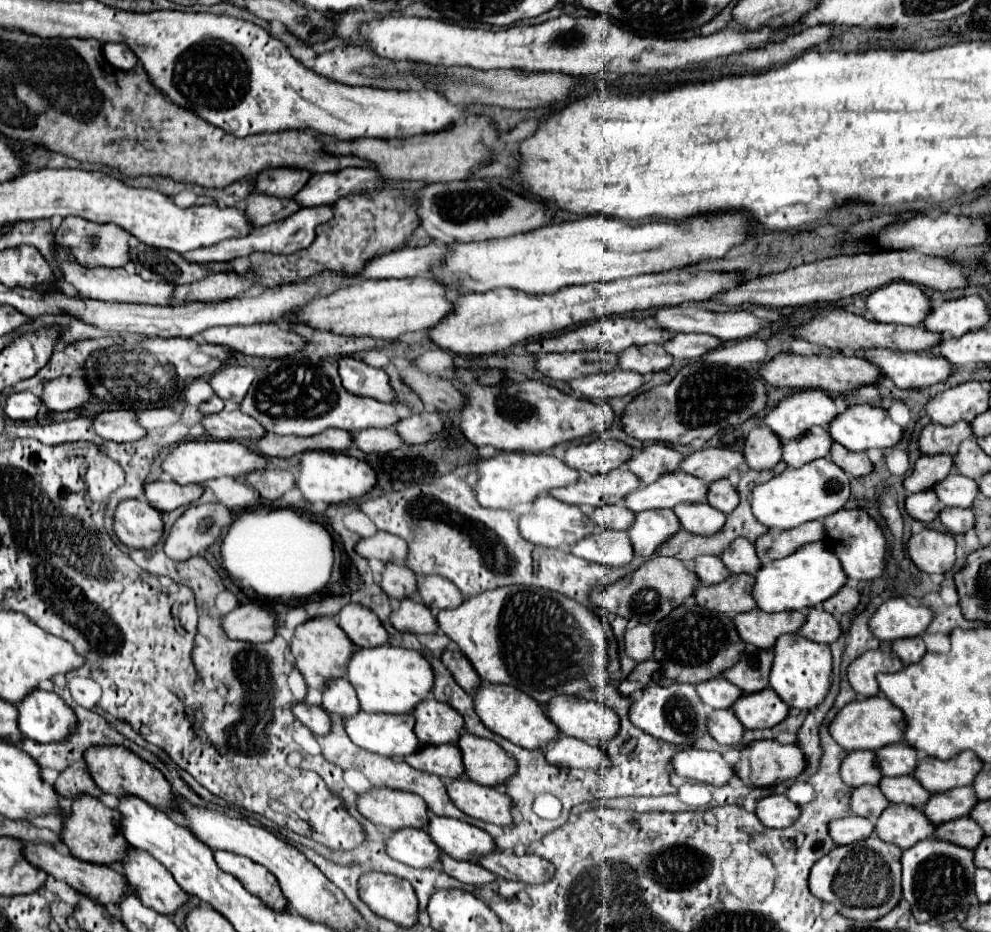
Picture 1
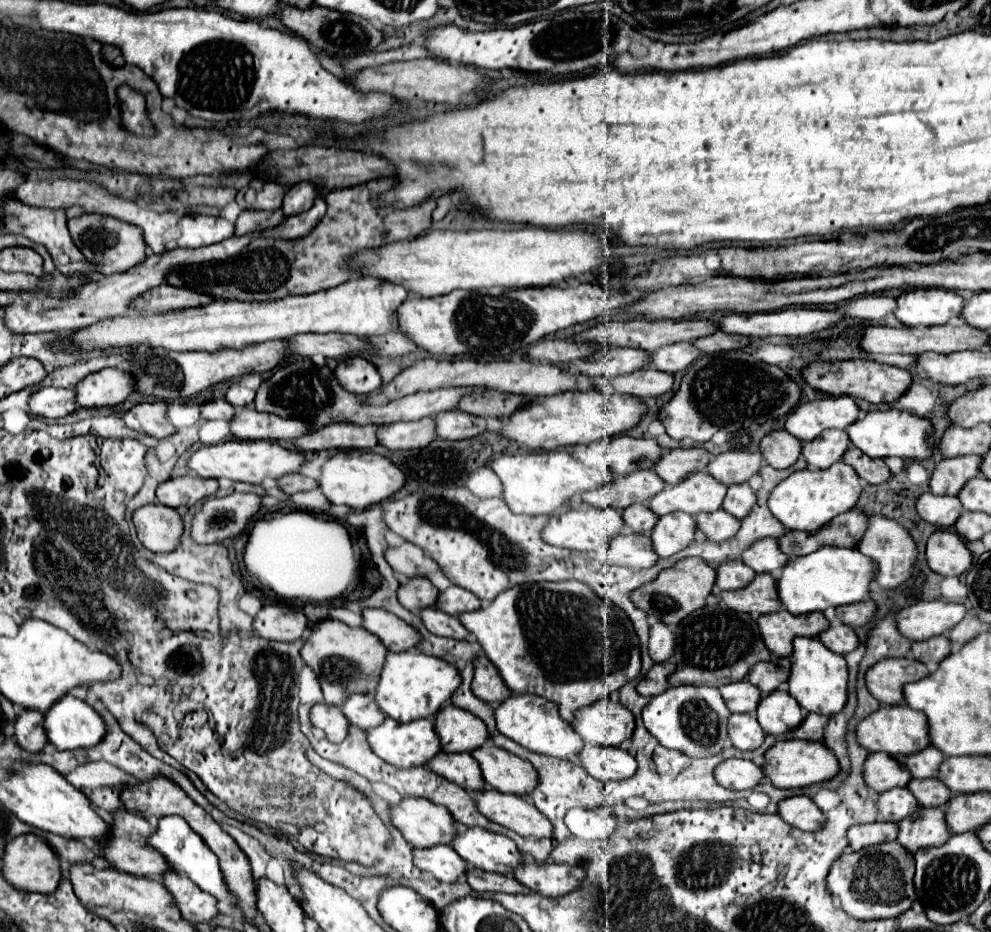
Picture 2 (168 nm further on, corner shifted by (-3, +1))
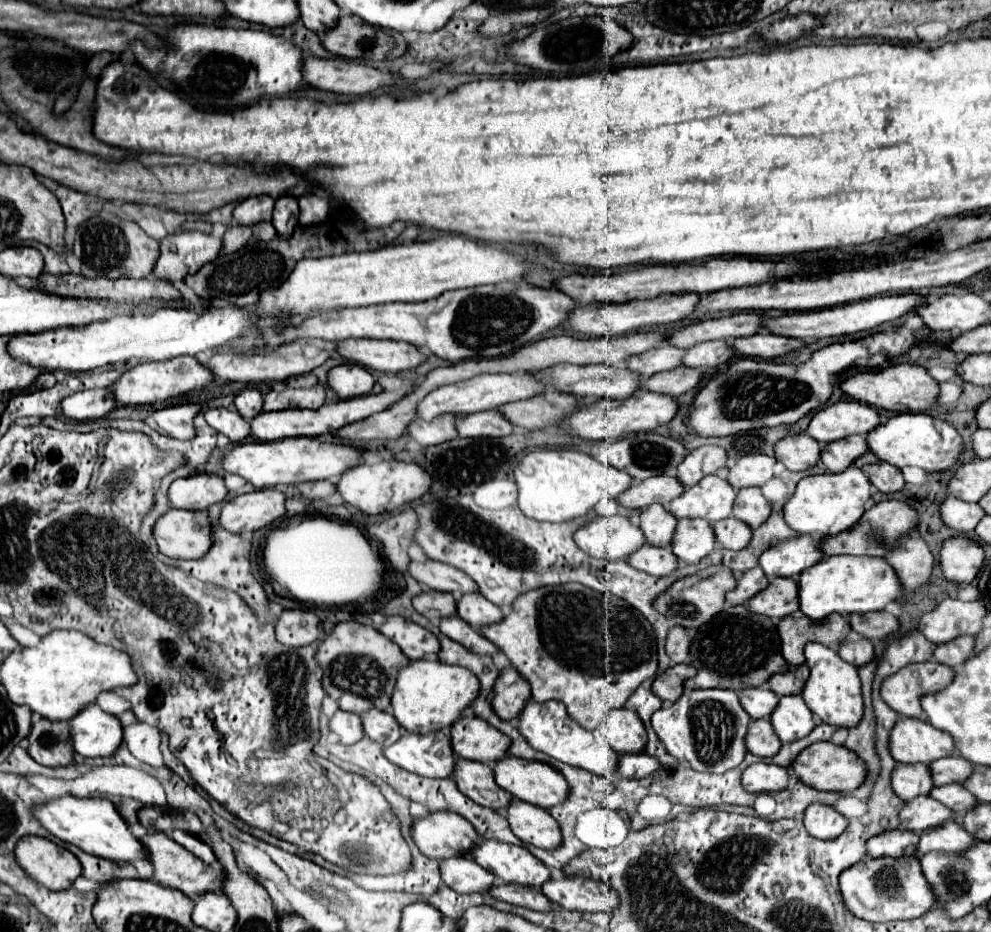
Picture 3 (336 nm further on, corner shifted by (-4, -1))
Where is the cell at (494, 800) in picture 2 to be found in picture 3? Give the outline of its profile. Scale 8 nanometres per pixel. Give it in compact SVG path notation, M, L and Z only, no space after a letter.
M513 800L507 808L507 820L513 834L525 844L533 844L537 848L561 846L561 828L557 820L539 806Z

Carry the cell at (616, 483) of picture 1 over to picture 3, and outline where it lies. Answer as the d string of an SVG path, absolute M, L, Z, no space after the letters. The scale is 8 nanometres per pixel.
M653 476L643 482L635 482L625 494L621 494L619 504L627 508L647 508L649 504L669 504L685 492L685 486L673 476Z

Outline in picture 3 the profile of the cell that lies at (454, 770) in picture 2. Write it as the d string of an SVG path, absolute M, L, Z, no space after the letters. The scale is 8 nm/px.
M457 758L457 772L453 772L453 780L465 796L485 808L503 812L511 804L511 794L497 786L493 768L487 764Z

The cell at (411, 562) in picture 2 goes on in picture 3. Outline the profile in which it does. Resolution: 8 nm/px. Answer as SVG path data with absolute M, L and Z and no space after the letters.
M435 560L411 562L409 572L417 582L437 592L451 592L455 596L463 596L467 592L479 592L477 584L463 570L453 568L449 564L441 564Z

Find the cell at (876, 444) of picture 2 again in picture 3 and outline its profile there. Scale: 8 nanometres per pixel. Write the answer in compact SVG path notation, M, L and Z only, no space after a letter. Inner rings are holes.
M897 414L889 422L881 424L877 430L867 436L869 450L877 454L883 462L889 462L897 468L919 466L925 472L945 472L953 468L963 454L963 438L950 424L931 414ZM949 446L949 448L947 448Z

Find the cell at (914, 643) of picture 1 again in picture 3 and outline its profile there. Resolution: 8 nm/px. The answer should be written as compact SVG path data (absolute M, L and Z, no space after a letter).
M961 636L961 638L955 638L947 644L937 646L933 658L941 664L961 668L965 664L965 660L969 660L973 656L973 648L975 648L975 638L973 636Z

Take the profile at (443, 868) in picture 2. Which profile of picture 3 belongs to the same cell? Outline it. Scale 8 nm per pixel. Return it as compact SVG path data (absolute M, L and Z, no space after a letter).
M455 856L441 862L441 878L459 894L487 892L495 884L495 876L481 868L473 858Z

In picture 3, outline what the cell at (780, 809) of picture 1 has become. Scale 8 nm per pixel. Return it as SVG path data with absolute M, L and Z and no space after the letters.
M811 804L805 812L805 828L815 838L833 840L845 832L847 824L847 818L839 814L833 806Z

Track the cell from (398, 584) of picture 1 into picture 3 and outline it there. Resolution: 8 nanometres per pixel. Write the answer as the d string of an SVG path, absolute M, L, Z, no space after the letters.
M425 590L413 598L413 606L419 614L429 618L433 624L441 618L449 618L457 614L457 600L449 592Z

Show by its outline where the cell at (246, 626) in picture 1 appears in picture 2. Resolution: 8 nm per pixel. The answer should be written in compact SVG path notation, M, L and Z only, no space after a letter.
M268 604L254 616L254 634L264 640L292 642L298 640L306 628L306 616L284 604Z

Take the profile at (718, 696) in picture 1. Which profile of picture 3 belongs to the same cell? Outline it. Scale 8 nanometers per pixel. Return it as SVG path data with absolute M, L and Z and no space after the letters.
M747 688L739 694L739 698L753 720L767 718L777 708L779 702L779 696L767 688Z

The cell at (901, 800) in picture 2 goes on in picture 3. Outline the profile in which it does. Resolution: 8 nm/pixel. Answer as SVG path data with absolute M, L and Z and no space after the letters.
M921 796L913 798L905 804L905 808L899 814L901 818L901 830L911 830L911 832L925 832L929 828L937 828L947 820L955 820L957 814L937 802L931 796Z

